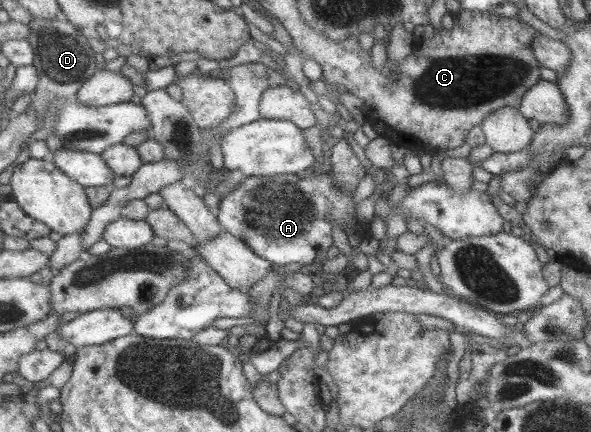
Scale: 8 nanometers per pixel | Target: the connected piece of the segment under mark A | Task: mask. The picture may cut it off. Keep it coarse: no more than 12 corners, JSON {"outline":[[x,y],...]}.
{"outline":[[344,137],[324,172],[243,177],[220,224],[281,266],[326,260],[332,221],[361,239],[364,169]]}

